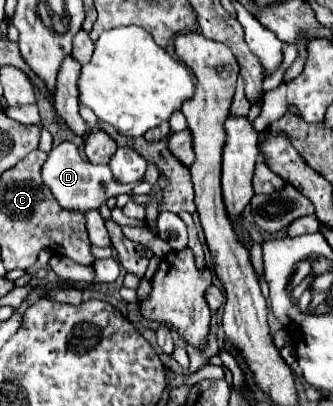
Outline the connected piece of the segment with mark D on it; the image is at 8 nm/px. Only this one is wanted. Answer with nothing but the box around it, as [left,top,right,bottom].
[43,142,129,212]

